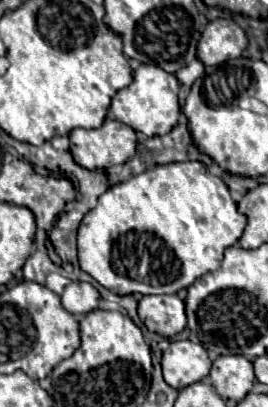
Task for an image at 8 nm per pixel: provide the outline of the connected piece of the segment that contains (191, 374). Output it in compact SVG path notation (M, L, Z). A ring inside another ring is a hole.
M190 340L170 342L162 358L164 380L176 390L204 380L210 372L210 366L212 362L208 358L206 348Z

